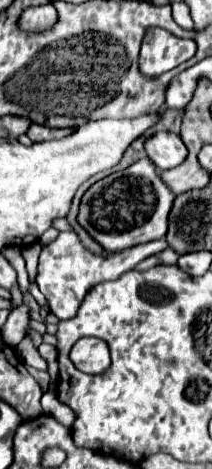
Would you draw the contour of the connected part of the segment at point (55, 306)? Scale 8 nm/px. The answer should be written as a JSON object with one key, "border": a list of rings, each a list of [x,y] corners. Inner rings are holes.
{"border":[[[73,231],[60,232],[52,243],[44,246],[41,250],[36,283],[46,297],[50,311],[58,319],[68,319],[68,317],[76,315],[76,309],[80,307],[80,301],[84,299],[88,289],[92,289],[94,285],[98,285],[102,281],[112,281],[126,271],[132,271],[144,257],[154,255],[158,251],[164,251],[166,247],[168,247],[166,241],[158,239],[158,241],[150,241],[150,243],[132,247],[132,249],[112,253],[108,257],[100,257],[100,255],[92,255],[90,251],[86,251]]]}

